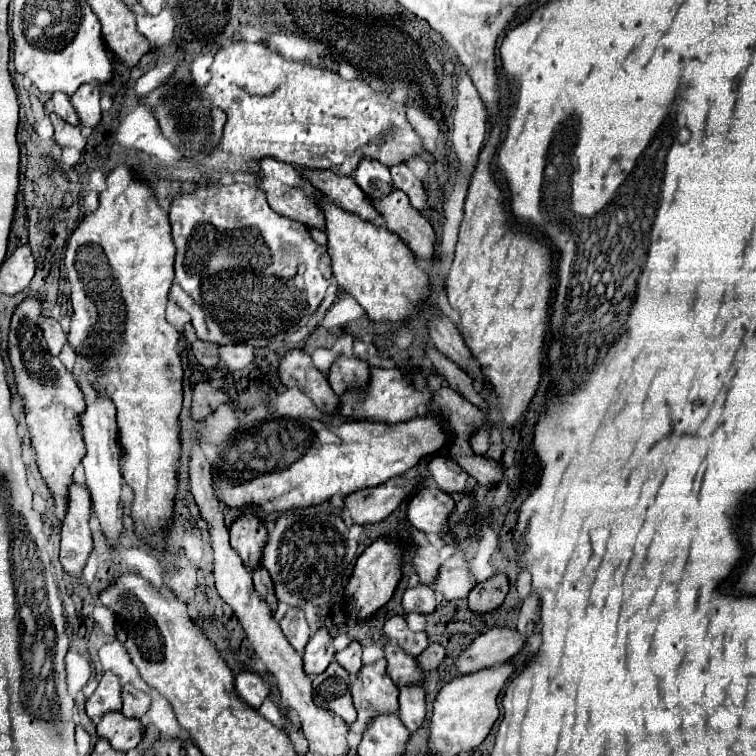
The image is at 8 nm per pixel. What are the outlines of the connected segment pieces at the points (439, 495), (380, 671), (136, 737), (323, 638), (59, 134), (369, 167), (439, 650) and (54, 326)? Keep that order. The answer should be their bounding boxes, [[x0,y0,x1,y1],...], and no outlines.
[[407,486,455,536],[351,660,399,734],[97,712,141,752],[303,628,335,674],[51,114,85,150],[353,160,393,200],[417,644,445,670],[43,318,67,356]]

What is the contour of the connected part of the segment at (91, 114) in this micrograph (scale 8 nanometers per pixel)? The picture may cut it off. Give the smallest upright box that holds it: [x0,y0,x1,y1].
[71,84,101,128]

